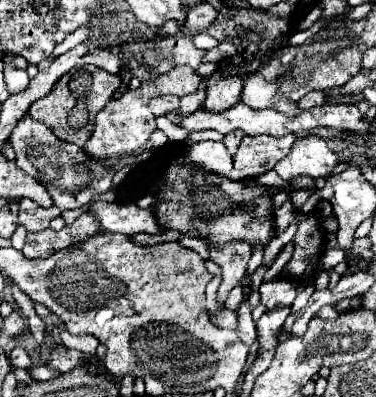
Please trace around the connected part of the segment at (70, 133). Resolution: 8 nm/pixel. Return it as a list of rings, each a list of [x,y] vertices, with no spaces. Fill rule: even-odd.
[[[87,64],[67,72],[45,98],[33,102],[29,108],[29,116],[37,122],[43,122],[53,134],[57,134],[57,138],[83,146],[95,128],[93,124],[95,114],[115,96],[119,88],[121,88],[119,74],[111,74],[103,68]]]

